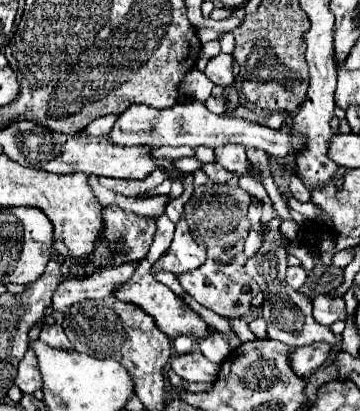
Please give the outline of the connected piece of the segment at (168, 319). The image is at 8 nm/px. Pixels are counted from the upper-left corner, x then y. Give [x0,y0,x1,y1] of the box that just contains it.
[115,259,209,339]

